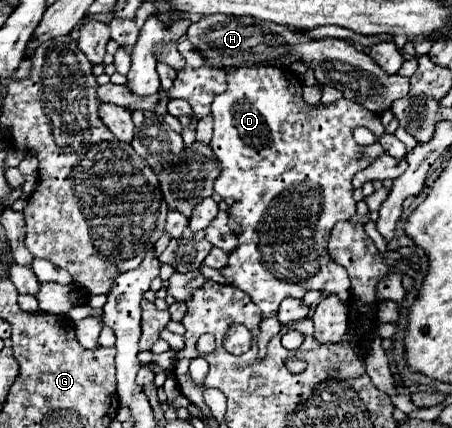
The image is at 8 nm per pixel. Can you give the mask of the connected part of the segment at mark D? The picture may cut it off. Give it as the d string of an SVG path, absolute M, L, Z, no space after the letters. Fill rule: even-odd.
M240 67L240 69L232 69L228 71L228 89L218 95L212 103L212 113L214 113L214 135L212 135L212 149L214 149L214 155L218 159L218 163L222 165L222 175L214 181L214 191L220 195L220 197L230 197L234 203L230 207L230 215L228 215L228 221L230 221L230 227L234 227L236 223L242 225L242 235L238 237L238 249L234 253L228 255L228 267L222 269L222 275L232 283L236 285L238 289L242 289L246 295L250 295L252 303L256 303L260 309L262 309L262 315L264 317L274 317L278 313L278 307L282 303L282 299L286 297L294 297L294 299L302 299L306 291L310 289L318 289L318 291L326 291L326 293L334 293L342 303L348 303L350 301L350 279L348 279L348 273L346 269L342 269L342 265L334 263L334 259L330 257L326 245L328 245L328 235L332 231L332 227L338 223L338 221L348 221L352 219L352 215L356 213L356 201L352 197L354 193L354 187L352 187L352 177L366 169L380 153L384 153L382 145L380 143L372 143L372 145L358 145L352 137L352 131L354 127L362 125L362 127L368 127L376 137L380 137L384 133L384 125L380 121L378 115L374 113L368 113L366 109L362 109L362 105L352 105L350 101L336 101L332 105L318 105L318 107L310 107L306 105L306 101L302 99L302 85L298 81L298 77L294 73L290 73L288 69L282 71L278 67Z

